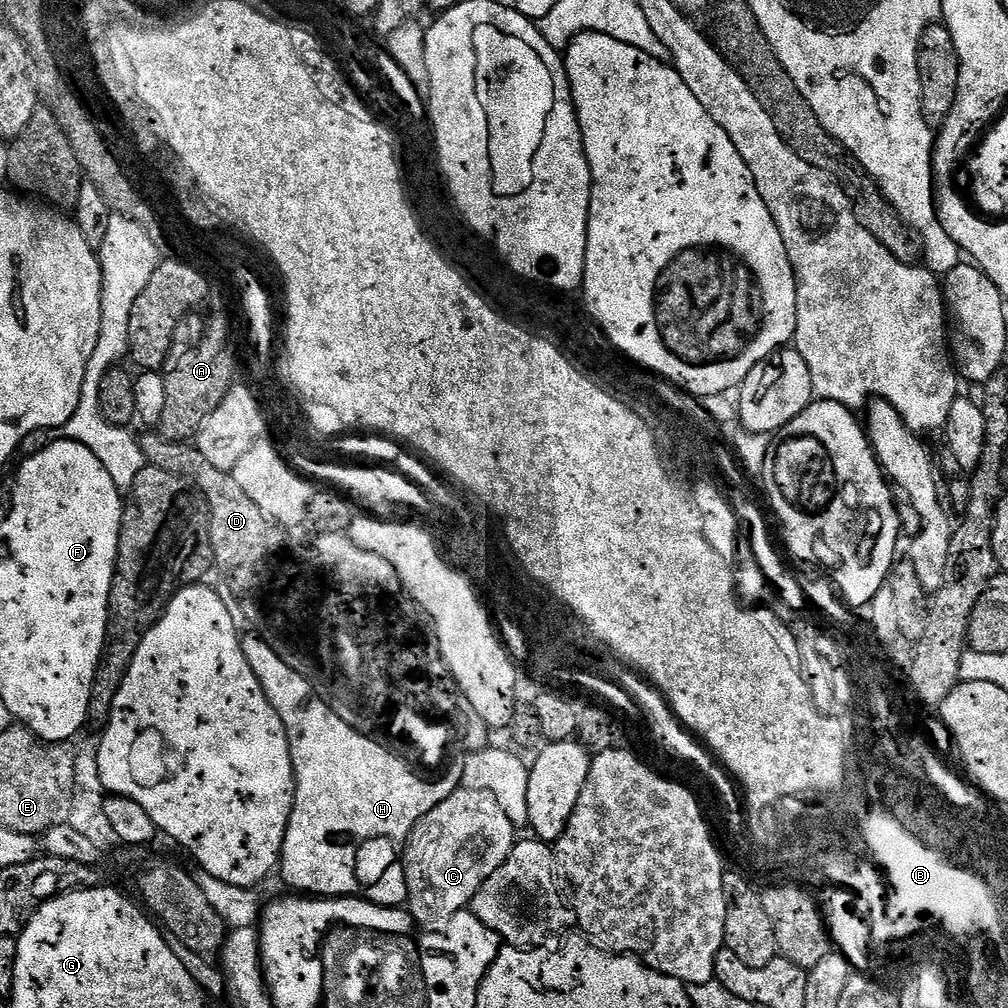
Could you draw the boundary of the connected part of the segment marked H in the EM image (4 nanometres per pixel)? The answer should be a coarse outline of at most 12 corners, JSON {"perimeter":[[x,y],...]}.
{"perimeter":[[242,643],[290,742],[278,876],[401,907],[416,823],[461,787],[420,783]]}

